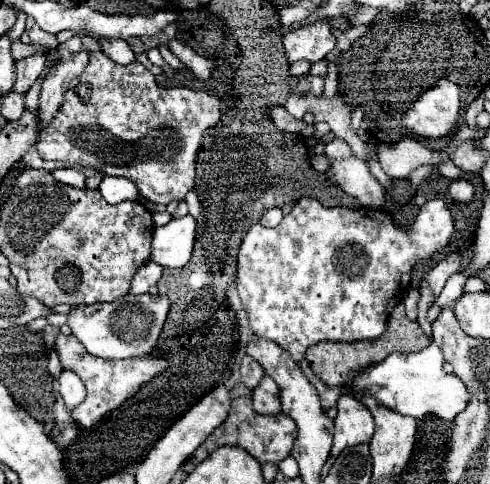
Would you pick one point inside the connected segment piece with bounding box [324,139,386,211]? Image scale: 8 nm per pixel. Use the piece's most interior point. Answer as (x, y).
(350, 174)

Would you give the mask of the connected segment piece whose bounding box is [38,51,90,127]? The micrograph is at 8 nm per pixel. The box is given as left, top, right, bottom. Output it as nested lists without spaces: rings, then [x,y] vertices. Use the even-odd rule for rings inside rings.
[[[80,51],[80,53],[70,55],[68,59],[58,61],[52,67],[48,77],[44,79],[42,93],[40,93],[40,105],[38,105],[40,127],[44,127],[52,121],[52,117],[60,109],[62,97],[64,97],[70,81],[84,71],[84,67],[88,65],[88,59],[90,59],[90,51]]]

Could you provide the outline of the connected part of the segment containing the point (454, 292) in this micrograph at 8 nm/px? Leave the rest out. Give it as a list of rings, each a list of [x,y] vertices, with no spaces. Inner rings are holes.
[[[454,273],[454,275],[448,279],[446,287],[442,289],[442,293],[436,297],[434,305],[442,307],[442,305],[448,305],[450,301],[456,301],[456,299],[464,293],[464,283],[466,283],[466,279],[468,279],[468,273]]]

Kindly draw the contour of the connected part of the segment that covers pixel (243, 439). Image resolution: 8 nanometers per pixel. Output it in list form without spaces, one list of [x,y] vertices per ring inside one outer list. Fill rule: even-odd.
[[[238,397],[236,399],[236,413],[228,415],[226,423],[222,423],[216,429],[216,433],[208,439],[208,445],[198,447],[196,453],[192,455],[192,459],[196,459],[196,463],[200,463],[214,449],[218,449],[222,445],[236,445],[236,447],[246,449],[260,463],[280,463],[292,451],[294,433],[296,433],[296,423],[292,419],[288,419],[288,415],[284,415],[284,413],[278,413],[278,415],[260,415],[260,413],[254,411],[250,397]]]

